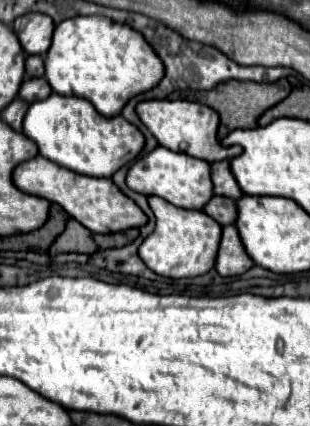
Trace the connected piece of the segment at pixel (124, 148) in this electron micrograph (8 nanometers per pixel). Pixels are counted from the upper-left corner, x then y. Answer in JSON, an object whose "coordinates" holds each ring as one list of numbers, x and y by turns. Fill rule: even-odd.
{"coordinates":[[51,94,31,104,23,120,23,134,37,142,39,154,77,174,111,178,121,166,133,162,145,146,145,136,123,116,101,116,85,98]]}

